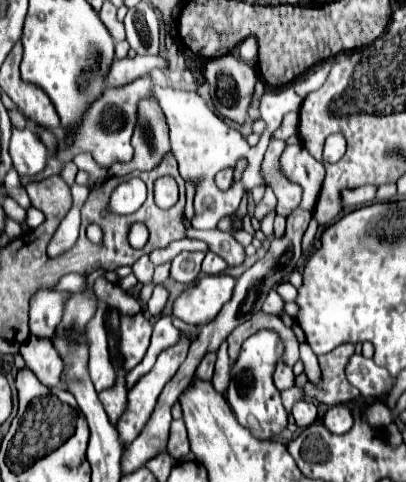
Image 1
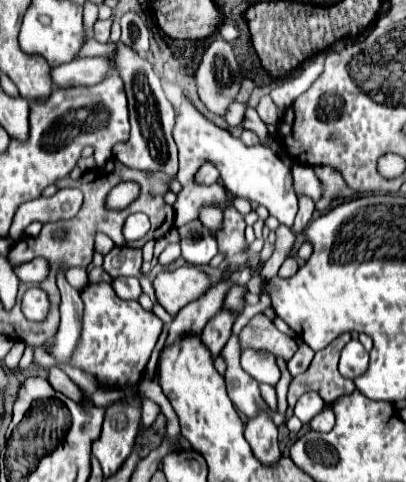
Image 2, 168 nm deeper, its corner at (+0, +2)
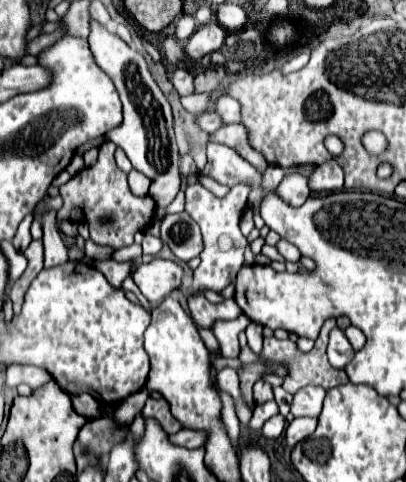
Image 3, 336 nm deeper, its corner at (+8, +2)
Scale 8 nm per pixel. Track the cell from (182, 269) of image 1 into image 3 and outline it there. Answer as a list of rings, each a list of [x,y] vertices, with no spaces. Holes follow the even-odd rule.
[[[144,234],[144,240],[142,240],[142,248],[144,248],[144,254],[152,254],[156,256],[160,250],[162,250],[162,240],[158,236],[152,236],[152,234]]]

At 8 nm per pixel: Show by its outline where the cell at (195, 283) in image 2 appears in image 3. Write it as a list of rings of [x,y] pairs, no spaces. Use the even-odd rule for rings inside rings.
[[[154,258],[148,264],[138,264],[132,278],[150,304],[160,304],[182,286],[182,268],[176,262]]]

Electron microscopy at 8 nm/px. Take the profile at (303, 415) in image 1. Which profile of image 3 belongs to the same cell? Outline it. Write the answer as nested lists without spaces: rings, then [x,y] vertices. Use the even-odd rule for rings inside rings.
[[[306,386],[306,388],[298,390],[294,394],[292,410],[290,412],[294,416],[312,416],[312,418],[318,418],[320,410],[322,410],[324,394],[326,394],[326,390],[320,388],[320,386]]]

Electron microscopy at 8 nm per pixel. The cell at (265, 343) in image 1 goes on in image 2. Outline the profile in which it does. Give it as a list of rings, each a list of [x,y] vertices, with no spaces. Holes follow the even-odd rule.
[[[260,414],[252,420],[248,420],[248,424],[244,428],[244,436],[246,436],[246,442],[250,444],[254,456],[262,464],[274,466],[280,460],[282,454],[278,450],[278,428],[266,414]]]

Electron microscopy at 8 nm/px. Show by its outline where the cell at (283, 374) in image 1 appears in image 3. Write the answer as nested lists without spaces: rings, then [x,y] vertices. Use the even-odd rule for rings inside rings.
[[[242,314],[236,320],[230,322],[216,322],[212,332],[220,342],[222,348],[222,356],[226,358],[238,358],[240,354],[240,342],[238,342],[238,334],[240,330],[246,330],[246,326],[250,324],[250,318],[246,314]]]

